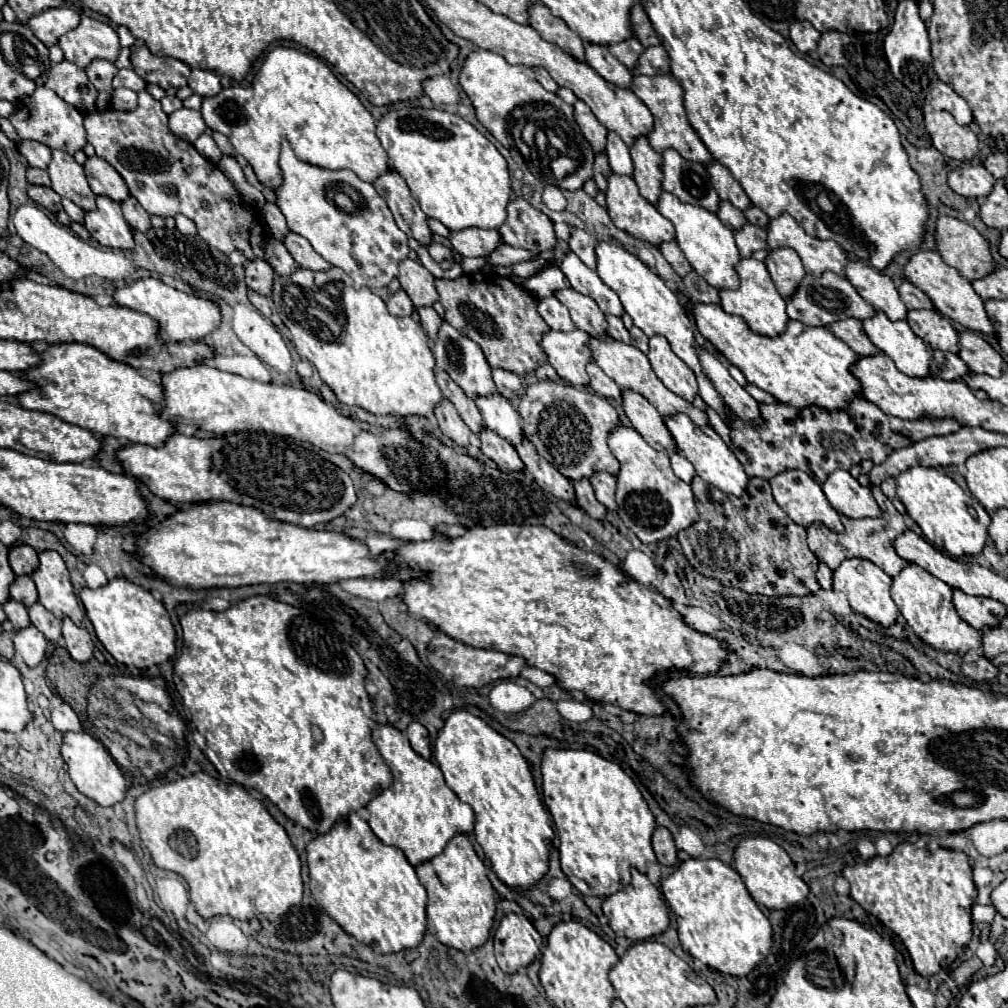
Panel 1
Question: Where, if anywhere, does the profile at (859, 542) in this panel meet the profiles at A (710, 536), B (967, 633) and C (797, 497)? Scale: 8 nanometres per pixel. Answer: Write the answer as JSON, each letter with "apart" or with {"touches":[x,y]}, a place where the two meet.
{"A":{"touches":[810,548]},"B":{"touches":[901,570]},"C":{"touches":[830,528]}}

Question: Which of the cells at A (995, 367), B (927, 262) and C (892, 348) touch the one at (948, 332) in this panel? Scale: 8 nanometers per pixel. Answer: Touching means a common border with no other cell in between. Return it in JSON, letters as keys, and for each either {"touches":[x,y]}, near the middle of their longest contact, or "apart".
{"A":{"touches":[958,343]},"B":{"touches":[942,315]},"C":{"touches":[918,335]}}

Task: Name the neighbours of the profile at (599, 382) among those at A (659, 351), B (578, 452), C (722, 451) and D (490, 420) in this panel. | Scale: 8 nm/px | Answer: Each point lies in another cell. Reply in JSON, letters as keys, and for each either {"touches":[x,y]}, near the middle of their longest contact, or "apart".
{"A":"apart","B":{"touches":[597,393]},"C":"apart","D":"apart"}

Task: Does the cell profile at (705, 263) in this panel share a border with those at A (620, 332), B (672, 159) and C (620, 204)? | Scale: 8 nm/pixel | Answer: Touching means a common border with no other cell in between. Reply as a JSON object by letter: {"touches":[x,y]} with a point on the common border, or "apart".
{"A":"apart","B":{"touches":[689,202]},"C":{"touches":[667,219]}}

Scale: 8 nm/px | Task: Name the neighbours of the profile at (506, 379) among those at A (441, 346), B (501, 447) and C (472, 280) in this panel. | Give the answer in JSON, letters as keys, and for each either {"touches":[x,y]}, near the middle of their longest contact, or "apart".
{"A":{"touches":[493,380]},"B":"apart","C":{"touches":[507,370]}}

